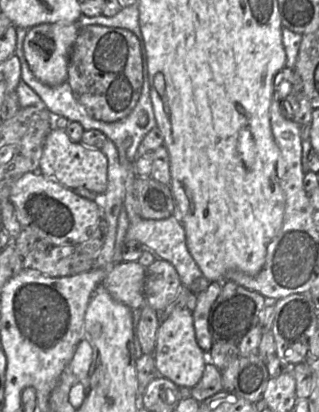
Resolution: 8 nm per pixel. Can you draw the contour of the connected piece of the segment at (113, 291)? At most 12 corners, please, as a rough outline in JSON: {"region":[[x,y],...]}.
{"region":[[116,263],[102,285],[131,310],[145,305],[145,269]]}

